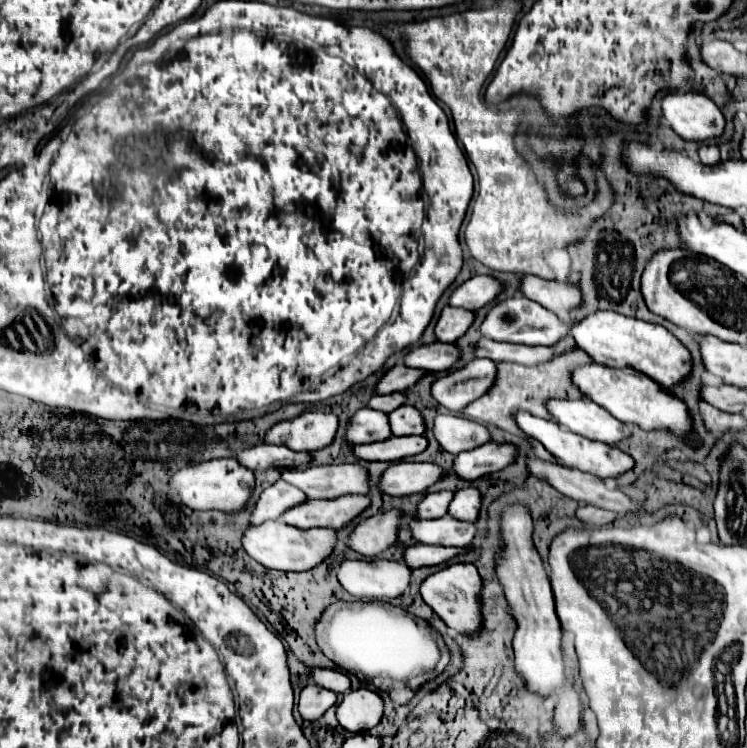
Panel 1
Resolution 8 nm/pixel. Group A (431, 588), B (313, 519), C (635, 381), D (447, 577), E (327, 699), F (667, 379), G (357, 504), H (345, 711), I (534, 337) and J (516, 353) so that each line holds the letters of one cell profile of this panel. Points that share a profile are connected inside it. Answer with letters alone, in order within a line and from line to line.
A D
B G
C
E
F
H
I
J

